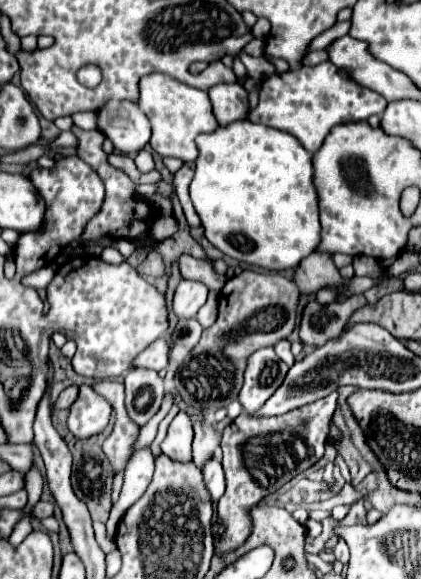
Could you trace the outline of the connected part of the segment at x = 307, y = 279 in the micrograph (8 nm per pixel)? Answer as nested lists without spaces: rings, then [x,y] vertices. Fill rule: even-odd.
[[[312,253],[298,265],[294,281],[300,287],[300,291],[314,293],[326,285],[340,287],[344,283],[344,277],[338,273],[332,261],[332,253]]]

